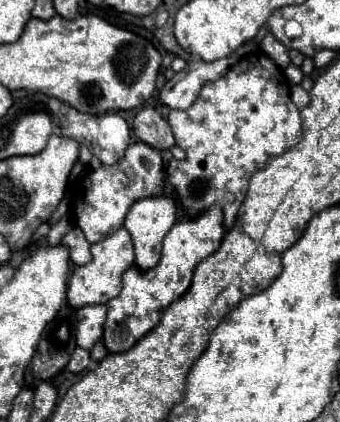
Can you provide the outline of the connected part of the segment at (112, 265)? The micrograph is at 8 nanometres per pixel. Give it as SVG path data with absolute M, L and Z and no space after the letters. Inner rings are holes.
M117 229L91 245L91 261L77 265L67 279L67 303L71 307L103 305L121 293L121 277L133 265L133 245L125 229Z

